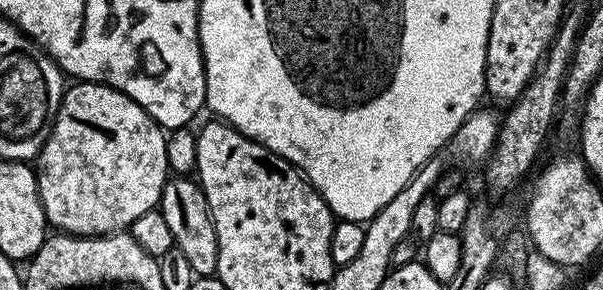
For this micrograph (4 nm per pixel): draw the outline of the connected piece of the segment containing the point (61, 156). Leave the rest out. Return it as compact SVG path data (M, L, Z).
M78 81L73 85L75 87L67 86L65 88L62 104L57 117L54 119L50 136L46 138L45 145L42 146L41 151L36 156L38 192L40 193L42 208L46 214L46 222L51 228L67 235L113 235L125 232L134 224L136 217L155 210L162 202L162 190L166 184L168 172L171 170L169 159L166 156L167 132L159 127L158 122L142 106L129 99L122 91L117 91L114 87L108 87L104 83Z

